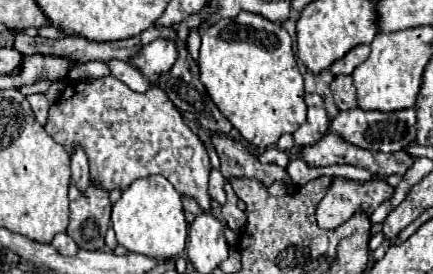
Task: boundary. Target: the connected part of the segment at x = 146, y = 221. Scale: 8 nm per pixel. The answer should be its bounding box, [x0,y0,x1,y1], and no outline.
[112,175,188,257]

